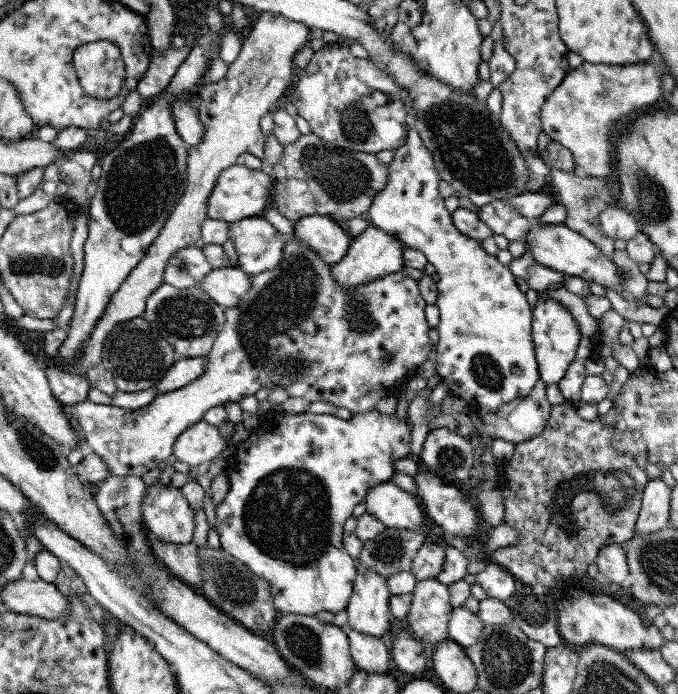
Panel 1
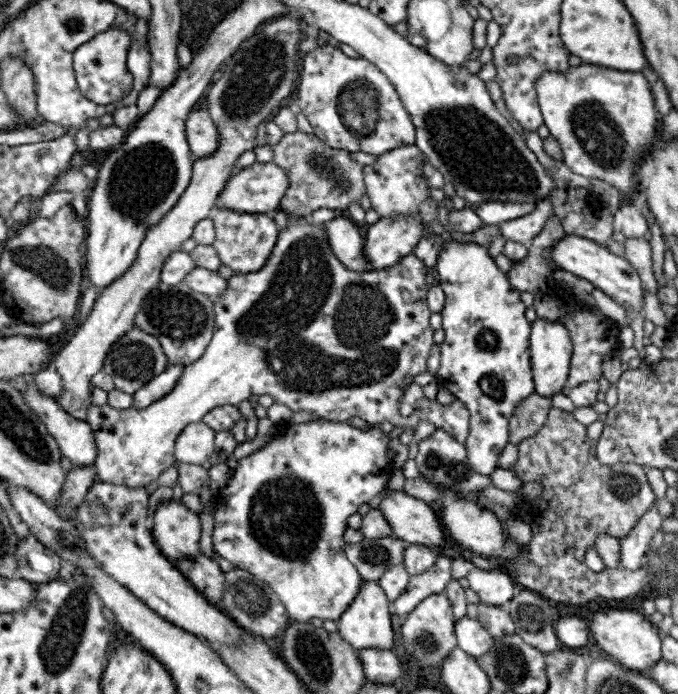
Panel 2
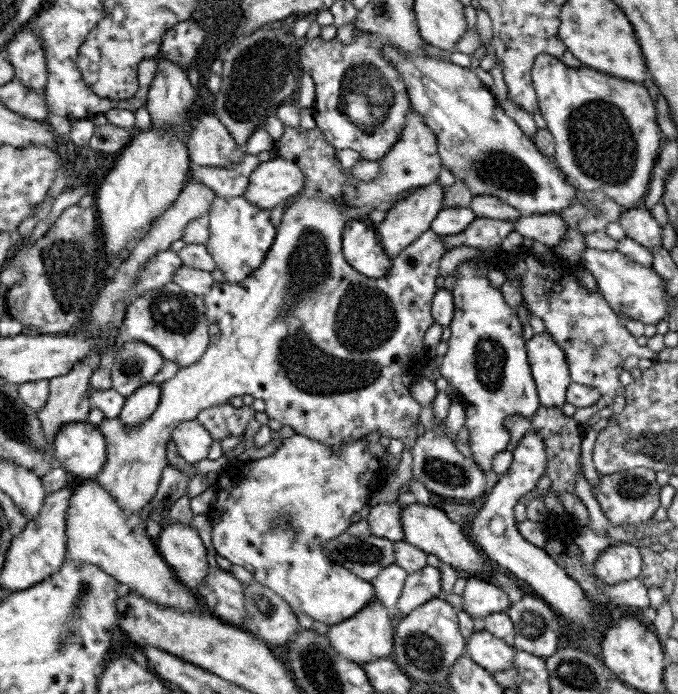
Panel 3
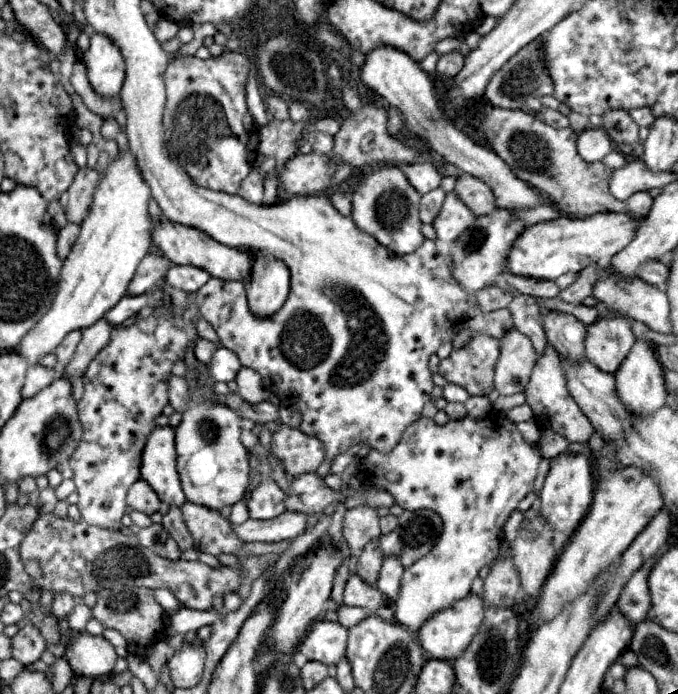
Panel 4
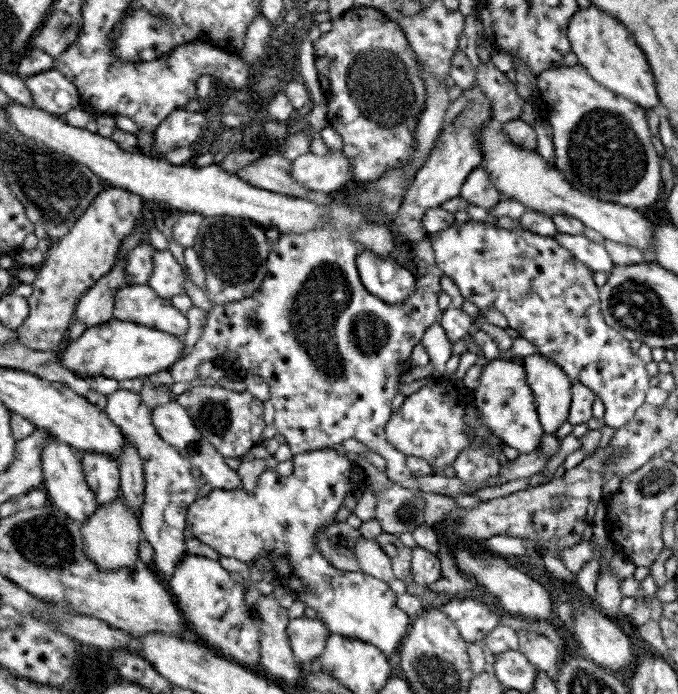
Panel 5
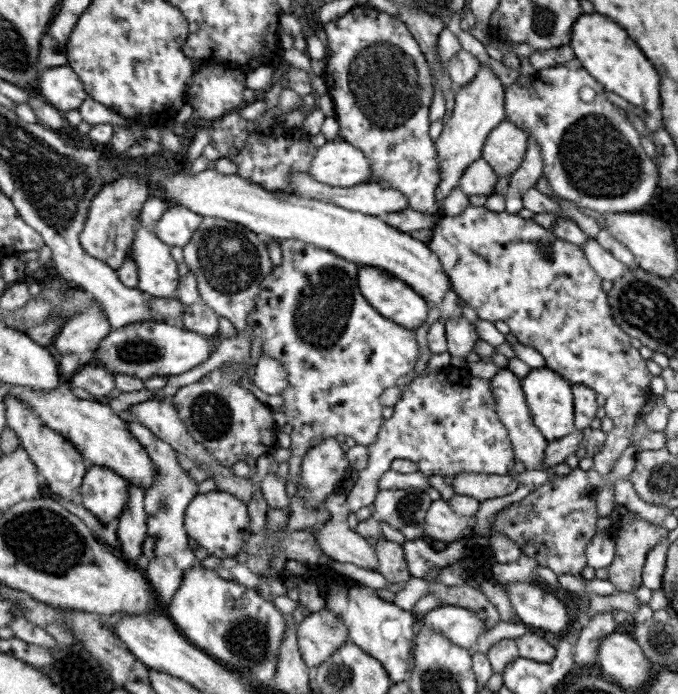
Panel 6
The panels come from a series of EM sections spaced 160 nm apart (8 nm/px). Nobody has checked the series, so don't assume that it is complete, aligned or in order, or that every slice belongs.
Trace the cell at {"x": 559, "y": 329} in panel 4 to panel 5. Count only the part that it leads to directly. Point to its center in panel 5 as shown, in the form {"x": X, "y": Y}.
{"x": 132, "y": 478}

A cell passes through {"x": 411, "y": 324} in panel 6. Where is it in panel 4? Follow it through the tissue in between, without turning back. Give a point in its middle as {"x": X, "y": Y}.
{"x": 269, "y": 290}

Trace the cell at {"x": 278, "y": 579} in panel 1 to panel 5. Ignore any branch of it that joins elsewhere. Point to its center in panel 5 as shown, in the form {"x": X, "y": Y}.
{"x": 279, "y": 518}

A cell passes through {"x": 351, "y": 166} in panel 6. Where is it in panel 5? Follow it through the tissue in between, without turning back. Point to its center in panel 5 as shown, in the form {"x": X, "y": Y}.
{"x": 326, "y": 173}

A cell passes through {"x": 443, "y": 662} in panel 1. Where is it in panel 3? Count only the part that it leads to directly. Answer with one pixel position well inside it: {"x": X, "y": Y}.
{"x": 478, "y": 690}

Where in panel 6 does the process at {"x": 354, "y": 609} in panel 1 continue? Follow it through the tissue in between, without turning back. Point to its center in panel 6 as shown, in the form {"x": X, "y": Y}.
{"x": 358, "y": 682}

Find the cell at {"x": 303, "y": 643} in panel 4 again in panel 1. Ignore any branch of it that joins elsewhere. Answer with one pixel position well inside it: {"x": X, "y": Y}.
{"x": 495, "y": 580}

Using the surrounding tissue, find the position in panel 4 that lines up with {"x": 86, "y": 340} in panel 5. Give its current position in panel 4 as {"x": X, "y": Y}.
{"x": 564, "y": 233}

